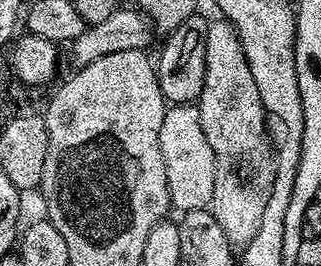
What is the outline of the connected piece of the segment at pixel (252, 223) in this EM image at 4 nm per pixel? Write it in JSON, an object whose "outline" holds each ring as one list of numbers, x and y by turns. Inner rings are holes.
{"outline":[[224,20,210,21,207,28,207,64,199,109,203,136,207,136,207,144,211,144,211,152,215,152,215,188,208,209,215,216,219,228,223,228,230,247,244,248,259,229,263,207,267,204,267,196,271,196,271,184,275,180,275,174,267,143,265,109,259,100,259,92,255,89,251,68,247,68,243,44,239,44,239,36,232,24]]}

